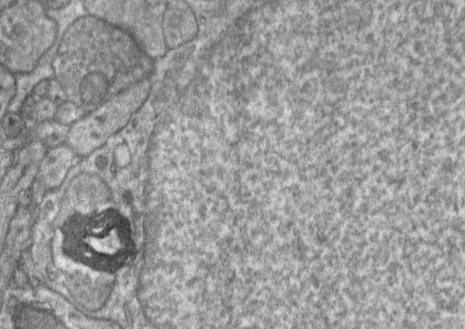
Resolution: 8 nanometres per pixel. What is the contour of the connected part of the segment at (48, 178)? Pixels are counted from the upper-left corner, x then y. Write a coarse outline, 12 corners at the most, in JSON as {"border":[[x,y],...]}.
{"border":[[66,143],[48,149],[36,179],[58,188],[78,156]]}

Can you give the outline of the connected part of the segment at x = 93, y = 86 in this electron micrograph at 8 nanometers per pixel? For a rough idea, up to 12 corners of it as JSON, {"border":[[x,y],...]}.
{"border":[[87,15],[52,66],[67,101],[90,113],[148,77],[127,31]]}

